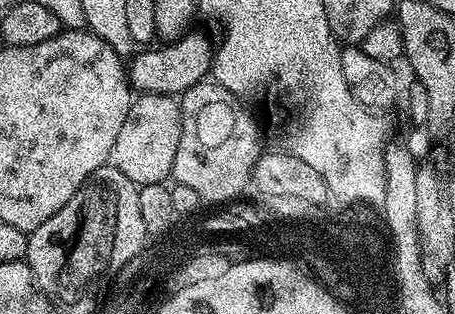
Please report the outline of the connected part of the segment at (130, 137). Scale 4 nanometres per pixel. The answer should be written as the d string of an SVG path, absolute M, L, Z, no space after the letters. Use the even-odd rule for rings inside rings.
M140 93L132 101L125 124L121 124L121 132L117 132L111 162L138 187L166 183L172 177L171 169L177 156L177 144L181 144L182 127L179 103L172 95Z

